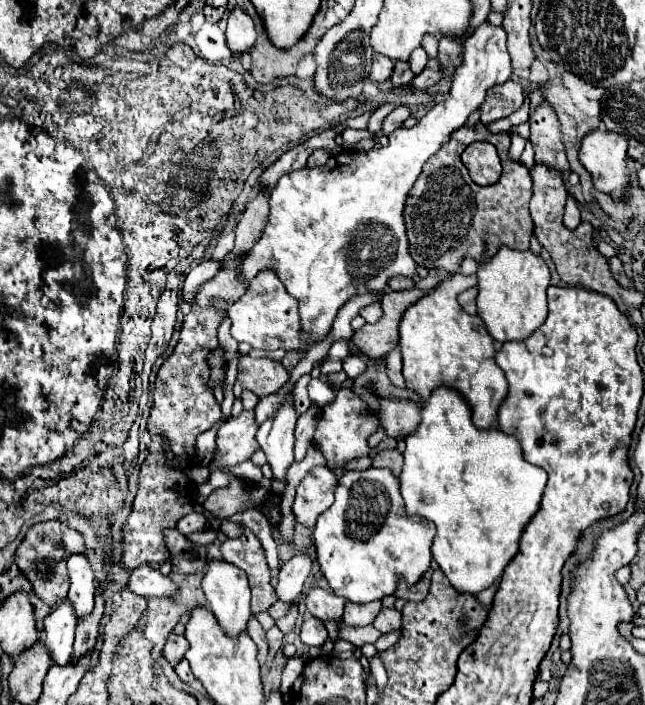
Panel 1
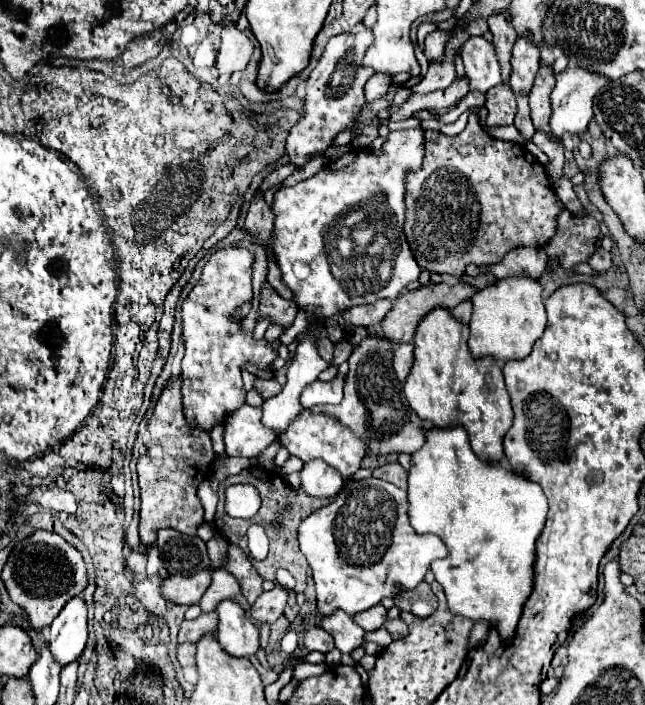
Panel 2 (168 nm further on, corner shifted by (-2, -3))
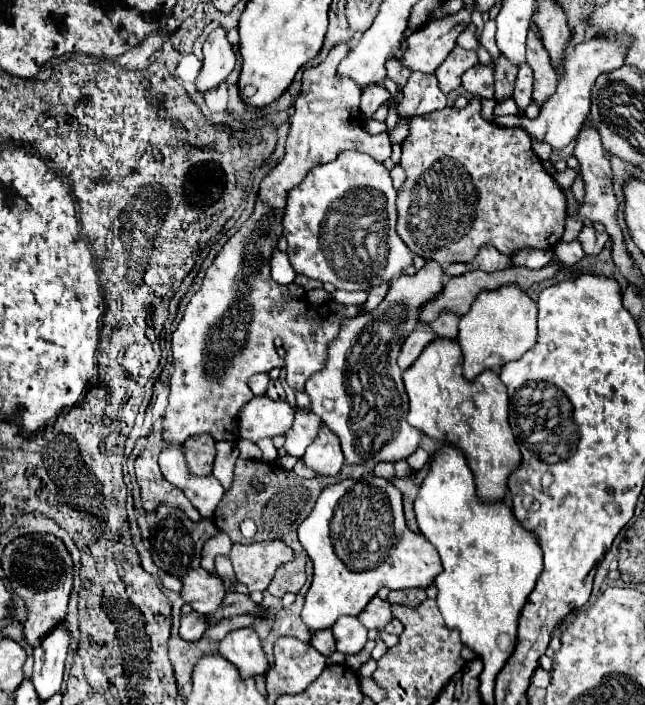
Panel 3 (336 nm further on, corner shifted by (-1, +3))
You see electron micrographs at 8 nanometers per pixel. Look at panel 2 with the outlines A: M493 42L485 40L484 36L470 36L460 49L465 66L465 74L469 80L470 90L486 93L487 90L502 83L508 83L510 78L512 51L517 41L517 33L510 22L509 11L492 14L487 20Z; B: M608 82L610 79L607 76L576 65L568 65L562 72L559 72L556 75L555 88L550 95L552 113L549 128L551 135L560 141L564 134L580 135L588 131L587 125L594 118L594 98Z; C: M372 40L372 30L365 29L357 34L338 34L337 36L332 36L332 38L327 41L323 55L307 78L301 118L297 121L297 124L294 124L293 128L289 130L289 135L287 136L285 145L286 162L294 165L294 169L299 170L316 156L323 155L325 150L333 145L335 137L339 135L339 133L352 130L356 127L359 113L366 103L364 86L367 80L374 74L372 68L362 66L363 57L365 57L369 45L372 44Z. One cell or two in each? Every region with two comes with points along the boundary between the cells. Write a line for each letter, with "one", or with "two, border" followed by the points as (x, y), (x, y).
A: two, border (492, 42), (498, 62), (502, 82)
B: one
C: one

